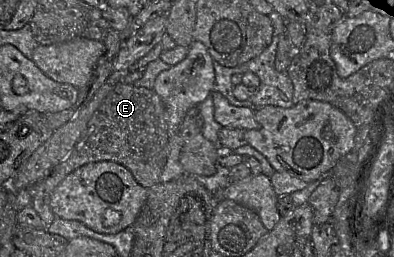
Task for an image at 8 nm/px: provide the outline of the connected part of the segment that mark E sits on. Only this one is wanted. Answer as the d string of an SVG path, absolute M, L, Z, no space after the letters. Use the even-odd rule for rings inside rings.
M117 83L93 113L70 154L47 178L36 184L31 206L42 219L44 227L49 226L56 217L50 208L53 190L68 174L90 162L119 163L130 170L141 186L149 189L161 183L160 175L168 157L168 140L165 105L158 94L153 89Z

